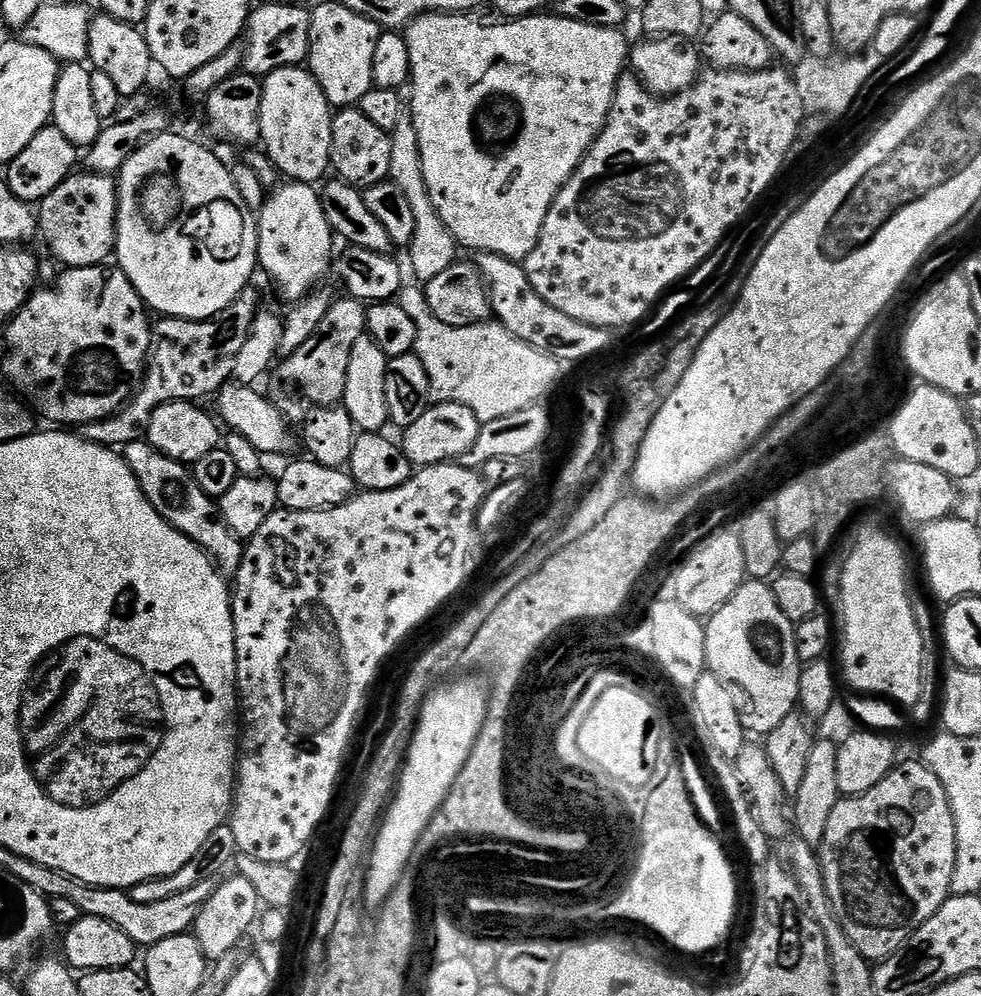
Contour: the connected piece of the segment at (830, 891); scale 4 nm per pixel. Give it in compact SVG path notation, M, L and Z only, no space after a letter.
M919 759L897 763L892 771L861 796L841 798L826 822L824 841L818 845L822 874L826 882L826 894L832 903L842 930L858 946L858 950L870 962L890 958L900 951L908 939L952 895L954 866L958 858L956 827L950 798L938 782L938 778Z

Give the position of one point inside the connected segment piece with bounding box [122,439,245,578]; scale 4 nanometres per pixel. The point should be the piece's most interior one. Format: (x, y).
(171, 487)

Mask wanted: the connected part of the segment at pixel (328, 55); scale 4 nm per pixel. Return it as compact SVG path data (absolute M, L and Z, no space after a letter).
M342 2L320 4L311 9L310 50L306 67L322 86L328 103L333 109L351 108L359 105L361 98L374 87L374 46L382 31L370 18L350 10Z

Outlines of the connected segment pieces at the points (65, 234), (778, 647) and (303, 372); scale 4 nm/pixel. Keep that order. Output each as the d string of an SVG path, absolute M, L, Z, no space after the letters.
M80 170L67 176L47 198L38 205L38 232L48 243L48 248L64 263L65 269L89 268L95 264L104 264L116 250L116 193L118 184L111 175L91 170Z
M745 582L717 612L707 617L704 630L706 638L706 668L729 685L741 688L752 703L752 712L743 713L744 726L749 733L767 734L791 712L797 711L799 678L802 665L796 649L796 630L786 614L774 602L771 587L764 582Z
M337 299L332 303L315 334L305 344L298 346L294 354L281 359L267 381L267 384L269 383L268 388L266 387L267 395L273 406L279 408L285 417L300 418L305 415L309 406L330 408L339 405L344 399L350 350L354 350L354 342L358 342L358 338L366 334L368 308L359 300L343 299Z

